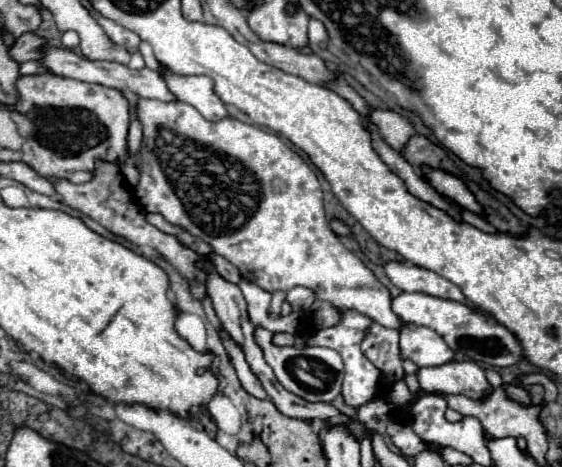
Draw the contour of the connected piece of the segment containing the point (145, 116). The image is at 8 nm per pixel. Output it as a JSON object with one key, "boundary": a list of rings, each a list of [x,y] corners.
{"boundary":[[[141,99],[137,105],[137,115],[139,121],[143,125],[143,145],[139,149],[141,155],[141,177],[139,183],[135,187],[135,197],[139,201],[139,205],[149,211],[149,213],[161,213],[169,223],[179,225],[183,229],[187,229],[191,235],[201,237],[205,243],[209,243],[213,247],[213,251],[217,255],[223,255],[227,261],[231,261],[243,279],[257,283],[259,287],[263,287],[265,291],[291,291],[293,287],[309,287],[315,291],[317,299],[329,301],[339,309],[355,309],[367,317],[371,317],[373,321],[377,321],[383,327],[391,327],[391,329],[399,329],[401,319],[391,311],[391,295],[389,291],[375,279],[375,275],[371,273],[371,269],[367,269],[353,253],[349,253],[339,237],[331,231],[329,221],[325,217],[325,209],[323,209],[323,191],[321,185],[317,181],[315,171],[301,159],[299,153],[295,153],[287,143],[281,141],[279,135],[271,133],[271,131],[263,131],[255,125],[243,123],[235,117],[227,117],[221,121],[207,121],[195,107],[191,107],[189,103],[181,103],[181,101],[171,101],[171,103],[163,103],[163,101],[155,101],[155,99]]]}

